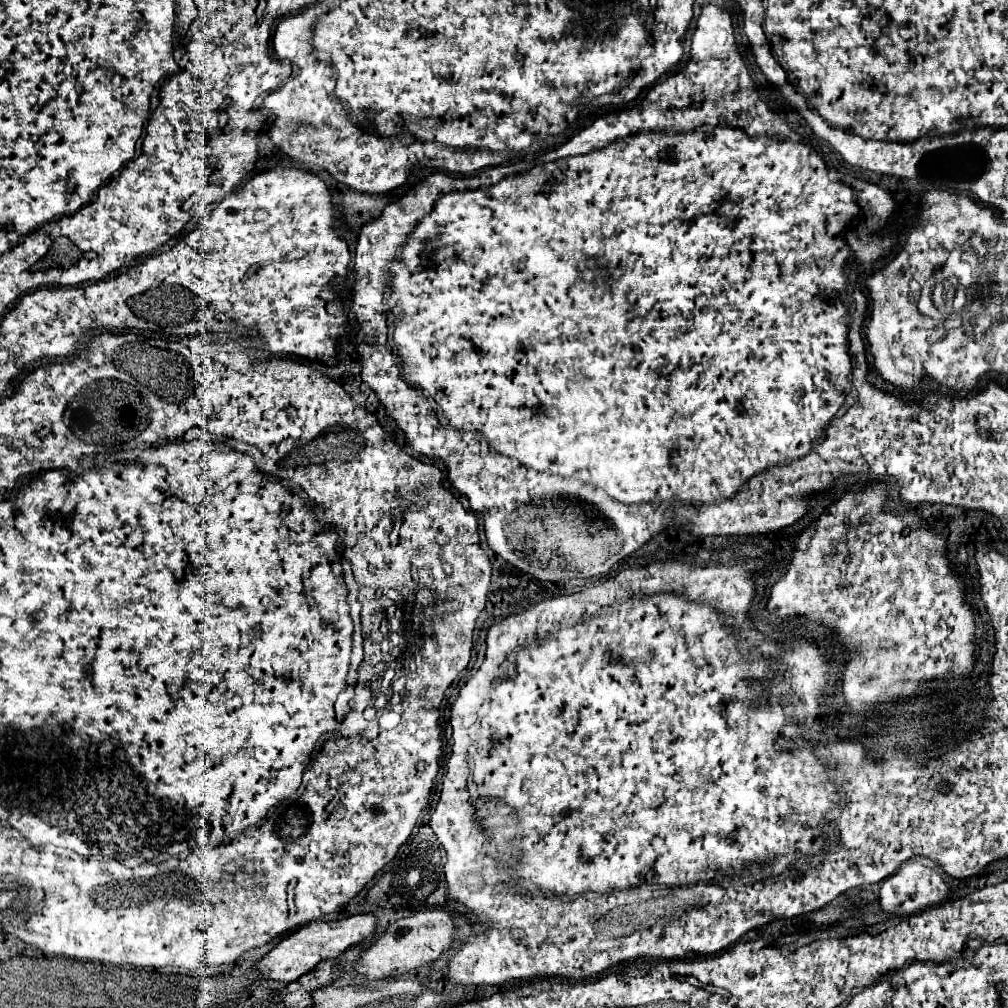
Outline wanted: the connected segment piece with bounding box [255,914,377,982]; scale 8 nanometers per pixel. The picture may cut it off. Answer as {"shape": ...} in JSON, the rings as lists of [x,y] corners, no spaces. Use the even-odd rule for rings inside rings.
{"shape":[[[355,914],[343,920],[335,922],[311,922],[297,930],[295,934],[283,938],[269,954],[265,954],[257,964],[255,970],[259,970],[259,978],[267,982],[293,982],[299,976],[303,976],[307,970],[313,970],[315,964],[321,960],[331,960],[341,956],[349,946],[363,942],[365,938],[371,938],[377,928],[377,918],[371,914]]]}

